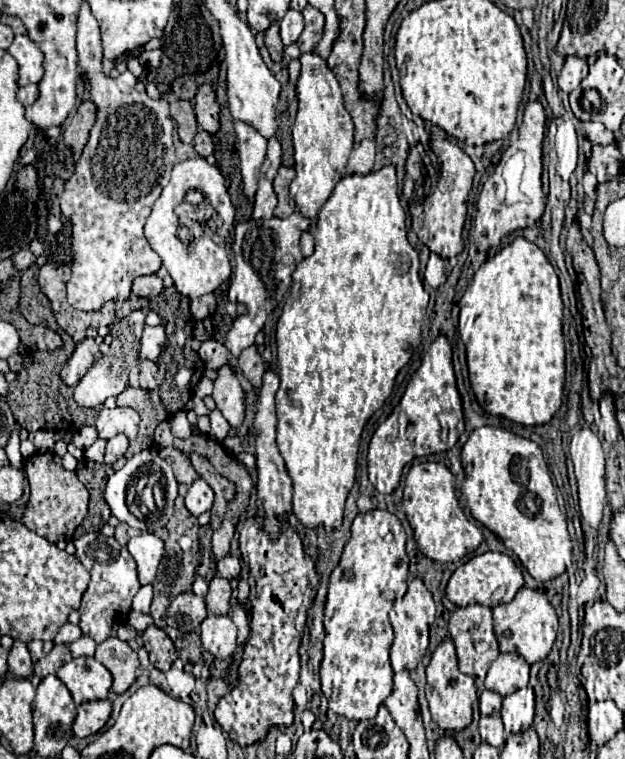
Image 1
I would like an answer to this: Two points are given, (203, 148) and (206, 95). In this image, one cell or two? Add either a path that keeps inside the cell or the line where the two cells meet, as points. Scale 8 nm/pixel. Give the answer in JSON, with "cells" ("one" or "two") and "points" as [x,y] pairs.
{"cells":"two","points":[[198,127],[203,128],[203,130],[206,130],[207,132],[209,132],[209,134],[212,134],[214,137]]}

